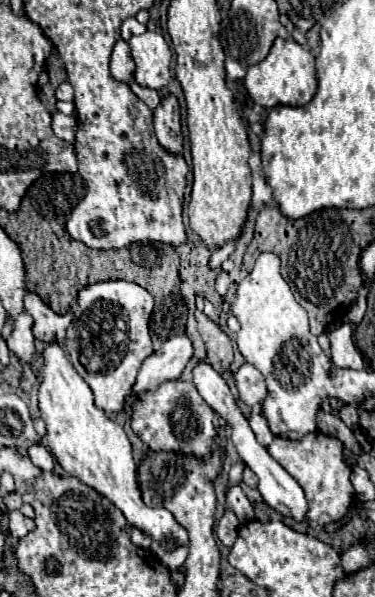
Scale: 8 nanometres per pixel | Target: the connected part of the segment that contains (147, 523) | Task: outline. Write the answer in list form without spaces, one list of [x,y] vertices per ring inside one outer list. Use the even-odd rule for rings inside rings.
[[[50,343],[42,355],[44,367],[38,401],[40,417],[46,421],[46,437],[52,455],[68,475],[78,477],[82,483],[110,499],[114,507],[124,513],[130,527],[140,529],[152,539],[150,549],[160,557],[161,562],[171,571],[177,569],[188,555],[188,531],[164,507],[146,507],[146,503],[142,503],[136,471],[138,463],[124,427],[94,405],[92,389],[74,371],[66,351],[58,343]],[[166,543],[172,543],[172,547],[166,549]]]

